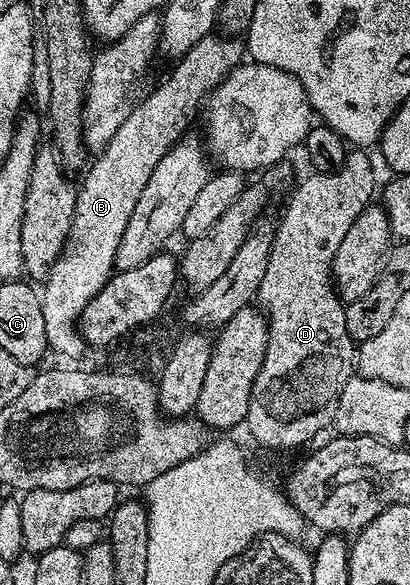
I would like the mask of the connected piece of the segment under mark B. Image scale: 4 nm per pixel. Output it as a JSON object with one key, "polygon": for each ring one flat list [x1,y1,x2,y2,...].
{"polygon":[[212,34,201,38,201,42,197,42,193,45,184,56,178,57,175,69,140,102,139,105,132,107,127,113,127,117,121,122,121,126,117,128,117,134,113,134,113,138,109,140,103,151,98,153,90,161,89,167,86,169,87,177,83,180,83,185,78,185,75,194,75,216,71,220,71,233,67,236,67,244,64,246,62,252,60,252,55,263,51,265,51,271,47,273,45,277,45,283,41,288,41,299,43,301,43,313,45,314,45,334,47,335,47,343,50,351,60,352,63,356,75,356,79,351,85,348,83,343,83,333,79,331,79,319,81,314,85,310,85,306,89,306,89,302,93,302,93,298,101,291,101,289,107,285,108,280,111,279,113,273,116,271,115,267,115,255,117,254,117,246,121,246,121,234,125,234,125,226,129,223,129,214,133,214,133,206,137,206,137,198,141,198,141,190,145,190,145,182,149,182,149,174,153,174,153,170,157,166,157,162,161,162,161,158,165,158,165,154,169,148,172,148,177,141,182,140,187,128,191,124,191,119,199,112,199,107,204,107,205,101,210,97,212,88,218,86,227,76,235,69,239,64,244,63,245,60,245,44,242,39,232,38,222,34]]}

